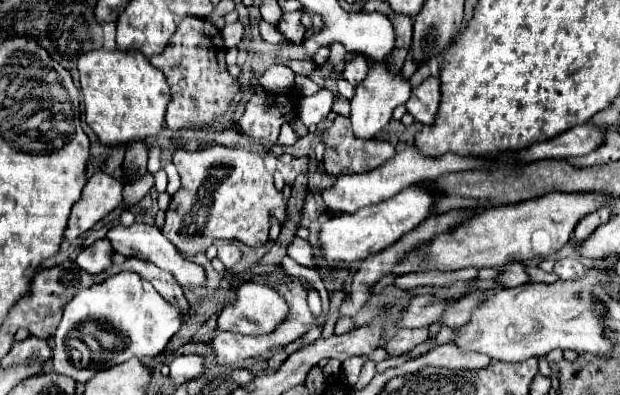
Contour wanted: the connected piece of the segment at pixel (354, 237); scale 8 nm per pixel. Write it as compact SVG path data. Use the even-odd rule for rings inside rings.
M413 185L409 189L403 189L401 193L377 203L369 205L365 209L359 209L357 213L339 213L325 221L319 229L319 245L317 245L317 261L315 267L329 267L339 263L353 263L363 261L369 255L375 255L393 243L397 243L405 233L415 229L423 219L431 215L433 207L433 191L421 185Z

